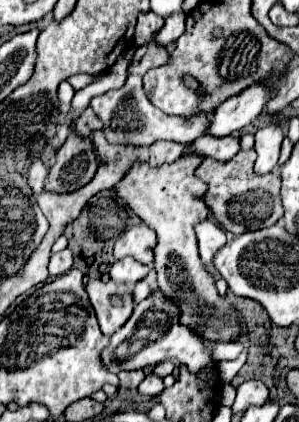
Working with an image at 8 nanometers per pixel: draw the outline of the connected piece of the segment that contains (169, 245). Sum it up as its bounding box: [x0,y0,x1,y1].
[112,153,242,343]

